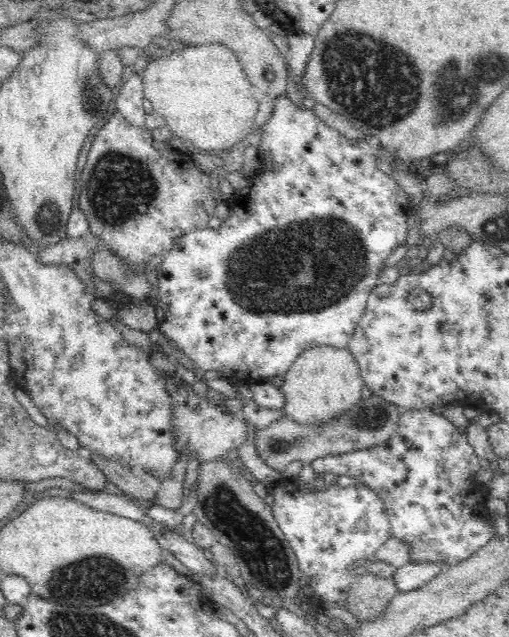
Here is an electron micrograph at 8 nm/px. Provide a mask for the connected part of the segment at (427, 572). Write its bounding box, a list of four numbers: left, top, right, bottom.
[393,562,448,592]

